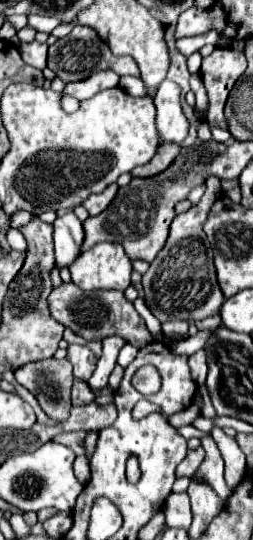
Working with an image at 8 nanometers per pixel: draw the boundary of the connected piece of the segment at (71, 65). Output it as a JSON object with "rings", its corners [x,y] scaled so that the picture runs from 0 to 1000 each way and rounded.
{"rings":[[[300,48],[261,70],[245,70],[229,81],[198,85],[190,89],[190,126],[253,152],[292,152],[292,148],[332,148],[348,141],[364,141],[372,133],[395,133],[395,130],[451,130],[458,137],[490,141],[490,137],[514,137],[514,141],[553,141],[545,133],[545,122],[538,115],[514,107],[514,104],[451,104],[435,96],[435,89],[419,85],[419,78],[403,78],[387,70],[387,63],[356,52],[332,52],[332,48]]]}

